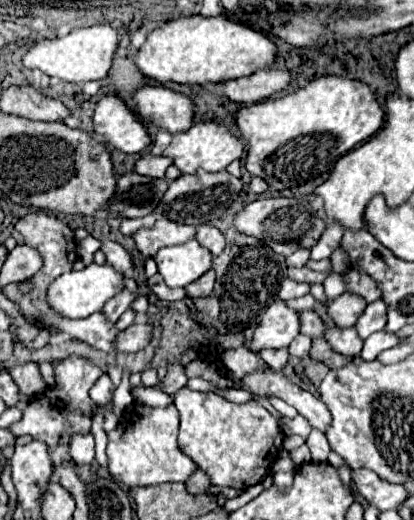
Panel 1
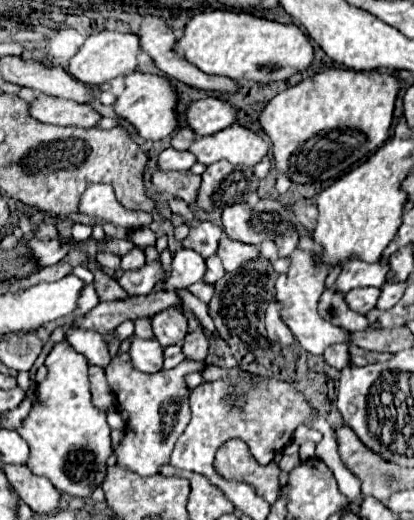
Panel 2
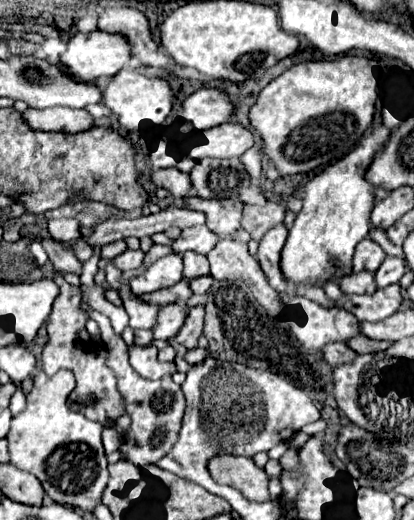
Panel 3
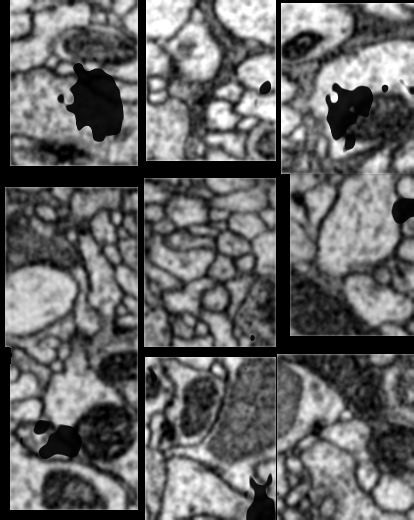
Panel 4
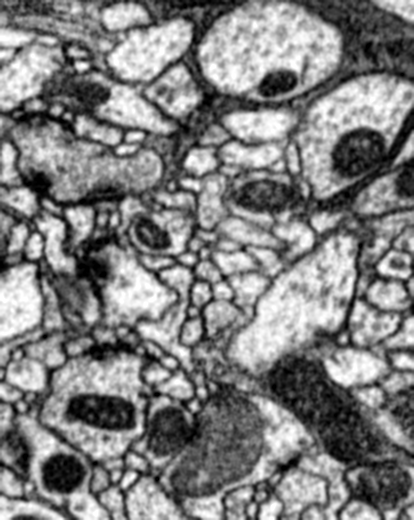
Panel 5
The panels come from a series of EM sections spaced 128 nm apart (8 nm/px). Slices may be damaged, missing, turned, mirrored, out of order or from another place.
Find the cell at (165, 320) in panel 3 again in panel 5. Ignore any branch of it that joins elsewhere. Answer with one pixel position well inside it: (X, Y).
(193, 332)

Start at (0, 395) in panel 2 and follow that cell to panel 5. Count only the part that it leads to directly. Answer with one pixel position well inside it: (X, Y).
(3, 391)

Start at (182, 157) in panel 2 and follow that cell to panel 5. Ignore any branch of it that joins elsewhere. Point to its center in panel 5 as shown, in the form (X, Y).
(200, 160)

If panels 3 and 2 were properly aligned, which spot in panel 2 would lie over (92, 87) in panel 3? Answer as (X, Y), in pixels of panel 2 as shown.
(117, 86)

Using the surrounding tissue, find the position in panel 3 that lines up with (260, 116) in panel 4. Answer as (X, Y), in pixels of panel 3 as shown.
(217, 149)

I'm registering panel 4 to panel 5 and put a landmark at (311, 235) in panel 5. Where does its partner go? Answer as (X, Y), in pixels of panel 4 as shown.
(348, 184)

